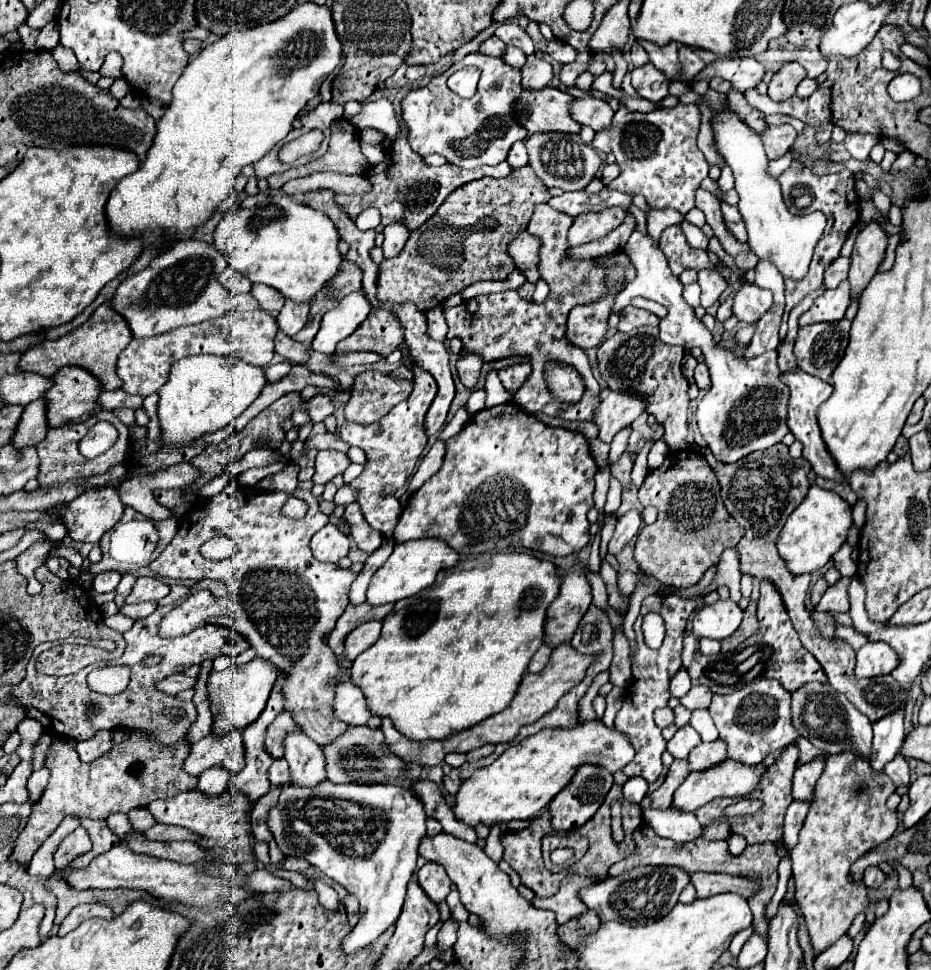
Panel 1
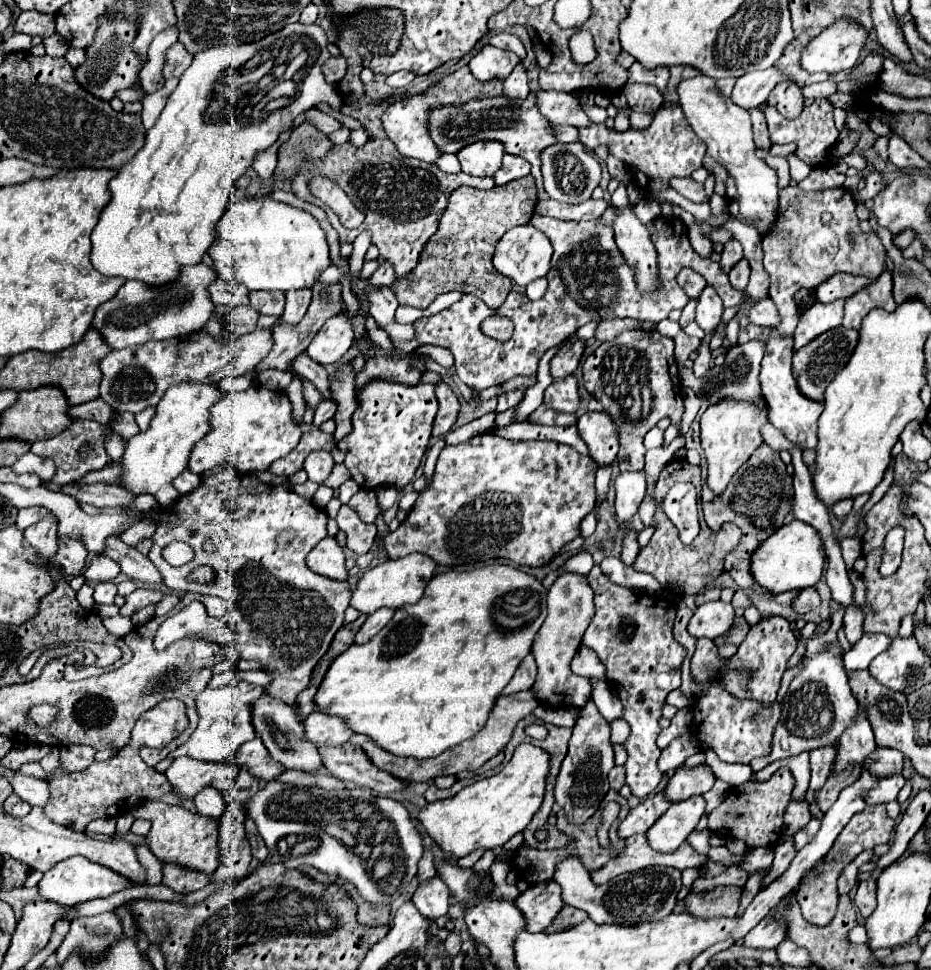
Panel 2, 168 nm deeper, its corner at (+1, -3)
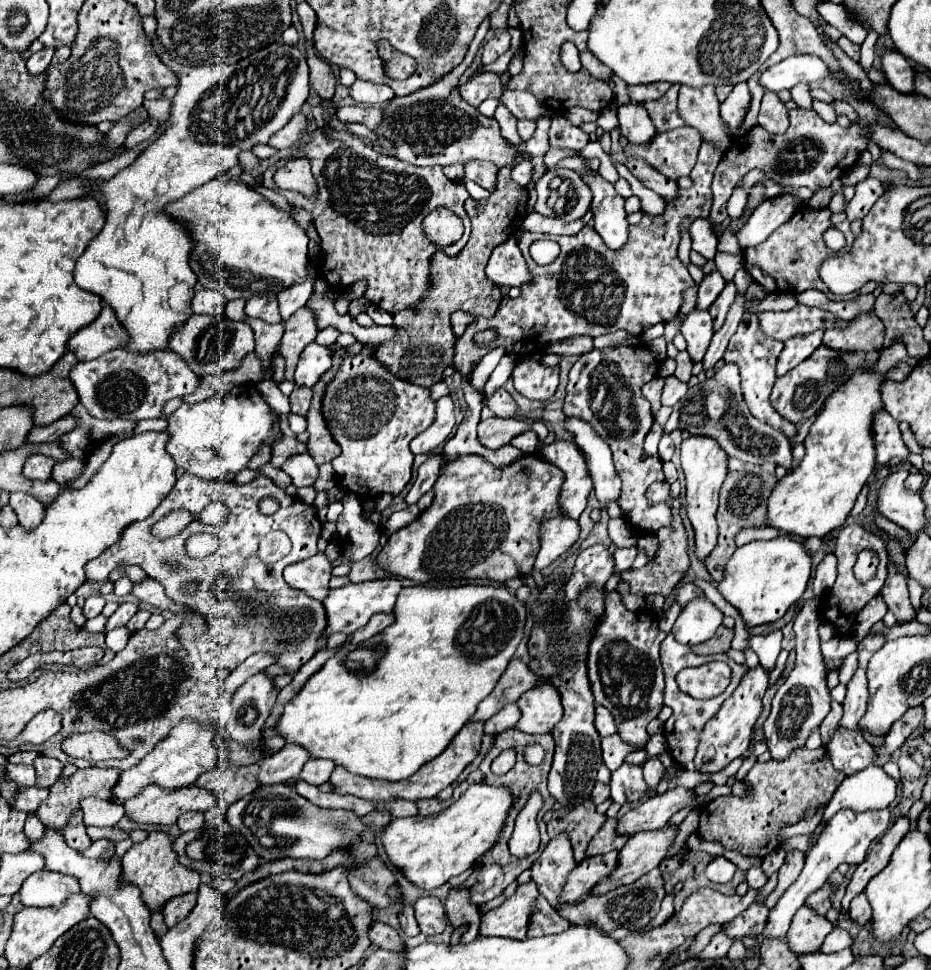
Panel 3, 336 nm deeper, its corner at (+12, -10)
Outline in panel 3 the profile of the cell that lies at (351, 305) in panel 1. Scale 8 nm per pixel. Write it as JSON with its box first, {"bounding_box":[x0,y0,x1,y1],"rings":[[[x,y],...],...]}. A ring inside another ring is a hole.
{"bounding_box":[294,342,332,388],"rings":[[[312,342],[300,354],[298,368],[294,372],[294,384],[304,386],[304,388],[312,388],[324,376],[324,372],[328,372],[330,368],[332,368],[330,348]]]}

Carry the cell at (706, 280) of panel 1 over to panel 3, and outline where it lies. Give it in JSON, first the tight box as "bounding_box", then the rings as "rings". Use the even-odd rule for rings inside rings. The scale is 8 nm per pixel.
{"bounding_box":[682,312,714,362],"rings":[[[690,312],[686,316],[686,320],[682,322],[682,334],[686,338],[686,350],[692,358],[692,362],[700,362],[706,354],[706,348],[714,336],[714,328],[712,328],[712,320],[708,312]]]}

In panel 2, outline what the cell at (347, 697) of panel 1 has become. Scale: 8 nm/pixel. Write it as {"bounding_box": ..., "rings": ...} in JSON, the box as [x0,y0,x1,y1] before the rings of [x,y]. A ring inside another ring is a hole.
{"bounding_box":[305,709,353,745],"rings":[[[315,709],[307,719],[305,719],[305,735],[313,743],[323,743],[323,745],[341,745],[351,739],[353,729],[343,717],[323,713],[321,709]]]}

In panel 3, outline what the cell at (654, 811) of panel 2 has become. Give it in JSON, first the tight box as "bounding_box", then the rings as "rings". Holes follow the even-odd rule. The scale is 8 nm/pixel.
{"bounding_box":[586,818,626,856],"rings":[[[608,818],[604,822],[604,826],[594,834],[594,838],[590,840],[588,848],[586,848],[586,856],[598,856],[598,854],[606,854],[612,850],[620,850],[626,844],[626,836],[614,836],[614,824],[618,820],[616,818]]]}

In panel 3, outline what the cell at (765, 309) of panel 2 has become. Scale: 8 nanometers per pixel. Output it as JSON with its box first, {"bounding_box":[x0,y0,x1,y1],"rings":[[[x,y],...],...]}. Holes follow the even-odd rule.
{"bounding_box":[758,306,848,340],"rings":[[[794,306],[786,312],[764,312],[758,314],[760,328],[766,332],[766,336],[788,340],[794,336],[806,336],[814,330],[830,330],[830,328],[846,328],[848,322],[836,318],[830,312],[824,312],[820,308],[808,308],[808,306]]]}

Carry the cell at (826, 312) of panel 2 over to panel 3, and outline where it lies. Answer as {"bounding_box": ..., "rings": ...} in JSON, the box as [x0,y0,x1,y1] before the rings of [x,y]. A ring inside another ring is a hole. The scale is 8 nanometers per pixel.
{"bounding_box":[776,332,824,376],"rings":[[[812,332],[810,336],[794,336],[794,340],[784,342],[784,352],[778,356],[776,376],[784,376],[802,360],[812,356],[812,352],[822,344],[824,332]]]}

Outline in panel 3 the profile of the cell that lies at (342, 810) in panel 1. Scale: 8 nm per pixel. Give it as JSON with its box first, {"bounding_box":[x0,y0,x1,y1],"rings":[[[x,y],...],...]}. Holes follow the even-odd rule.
{"bounding_box":[228,784,366,860],"rings":[[[286,784],[258,788],[228,808],[228,824],[242,832],[262,860],[278,860],[284,856],[320,860],[334,850],[352,848],[356,838],[366,830],[362,818],[346,810],[326,810],[314,806]]]}

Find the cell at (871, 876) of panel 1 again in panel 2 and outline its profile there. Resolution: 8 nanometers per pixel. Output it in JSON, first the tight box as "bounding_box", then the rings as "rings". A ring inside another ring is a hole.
{"bounding_box":[855,877,877,917],"rings":[[[873,877],[863,879],[859,883],[857,895],[855,895],[855,905],[863,917],[869,917],[875,907],[877,907],[877,881]]]}

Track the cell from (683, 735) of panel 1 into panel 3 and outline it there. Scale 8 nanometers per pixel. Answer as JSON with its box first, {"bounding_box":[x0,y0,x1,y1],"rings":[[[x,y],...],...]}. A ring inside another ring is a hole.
{"bounding_box":[642,758,664,788],"rings":[[[650,758],[650,760],[644,764],[642,770],[644,770],[644,780],[646,780],[646,784],[648,784],[650,788],[656,788],[658,782],[660,782],[660,778],[662,778],[662,774],[664,774],[662,762],[660,762],[658,758]]]}

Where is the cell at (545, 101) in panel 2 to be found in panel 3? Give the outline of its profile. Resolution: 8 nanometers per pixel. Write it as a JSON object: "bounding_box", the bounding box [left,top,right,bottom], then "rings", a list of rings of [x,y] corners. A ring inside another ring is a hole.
{"bounding_box":[500,90,544,120],"rings":[[[502,90],[500,102],[516,116],[516,118],[528,118],[528,120],[538,120],[544,112],[544,106],[538,104],[538,100],[534,96],[530,96],[530,92],[522,92],[522,90]]]}

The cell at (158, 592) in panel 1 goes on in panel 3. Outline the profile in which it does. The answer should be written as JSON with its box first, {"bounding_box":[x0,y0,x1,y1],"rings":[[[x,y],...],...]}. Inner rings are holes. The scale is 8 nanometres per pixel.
{"bounding_box":[104,602,138,632],"rings":[[[130,602],[120,604],[118,610],[108,618],[104,632],[110,632],[110,630],[114,630],[114,628],[118,628],[118,626],[126,626],[126,622],[136,614],[136,610],[138,610],[136,604],[130,604]]]}

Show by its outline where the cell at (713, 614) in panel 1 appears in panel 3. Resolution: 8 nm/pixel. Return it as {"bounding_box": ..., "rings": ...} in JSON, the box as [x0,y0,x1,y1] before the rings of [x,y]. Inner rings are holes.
{"bounding_box":[672,596,724,646],"rings":[[[698,596],[682,608],[672,628],[672,634],[680,644],[694,646],[710,640],[716,634],[716,628],[722,624],[722,620],[724,614],[708,598]]]}

